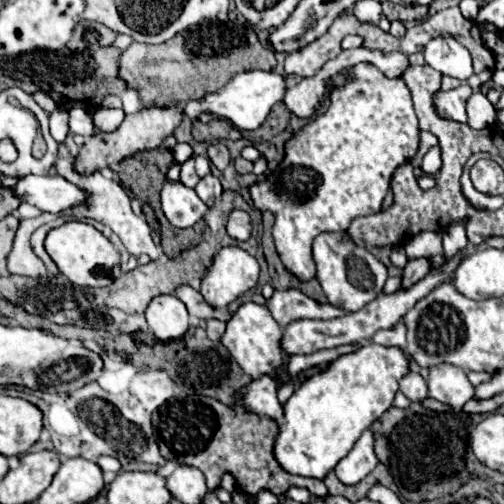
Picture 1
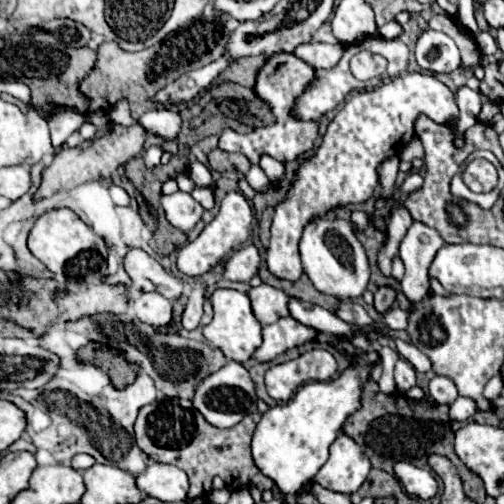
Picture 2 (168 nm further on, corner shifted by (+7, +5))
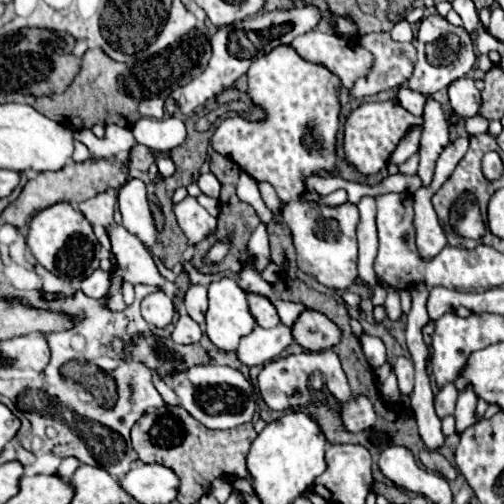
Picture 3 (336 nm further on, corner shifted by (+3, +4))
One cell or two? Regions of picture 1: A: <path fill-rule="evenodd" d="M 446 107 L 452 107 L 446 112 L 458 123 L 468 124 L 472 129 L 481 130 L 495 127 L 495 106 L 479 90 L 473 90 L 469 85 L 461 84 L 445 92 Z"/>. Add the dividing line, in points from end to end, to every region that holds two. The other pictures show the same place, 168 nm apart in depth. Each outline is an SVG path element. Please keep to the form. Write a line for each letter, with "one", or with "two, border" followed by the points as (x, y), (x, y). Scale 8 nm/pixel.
A: two, border (474, 91), (467, 99), (464, 108), (467, 123)

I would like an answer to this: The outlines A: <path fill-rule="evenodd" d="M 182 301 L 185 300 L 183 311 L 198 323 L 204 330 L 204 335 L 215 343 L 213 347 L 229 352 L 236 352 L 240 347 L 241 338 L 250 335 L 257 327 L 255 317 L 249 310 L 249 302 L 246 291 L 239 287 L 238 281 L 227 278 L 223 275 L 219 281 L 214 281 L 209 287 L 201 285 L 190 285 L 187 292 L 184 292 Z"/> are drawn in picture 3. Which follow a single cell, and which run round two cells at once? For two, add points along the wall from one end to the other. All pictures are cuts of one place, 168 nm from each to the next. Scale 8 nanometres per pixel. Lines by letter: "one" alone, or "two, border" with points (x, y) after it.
A: two, border (208, 287), (208, 307), (205, 313), (204, 329)

